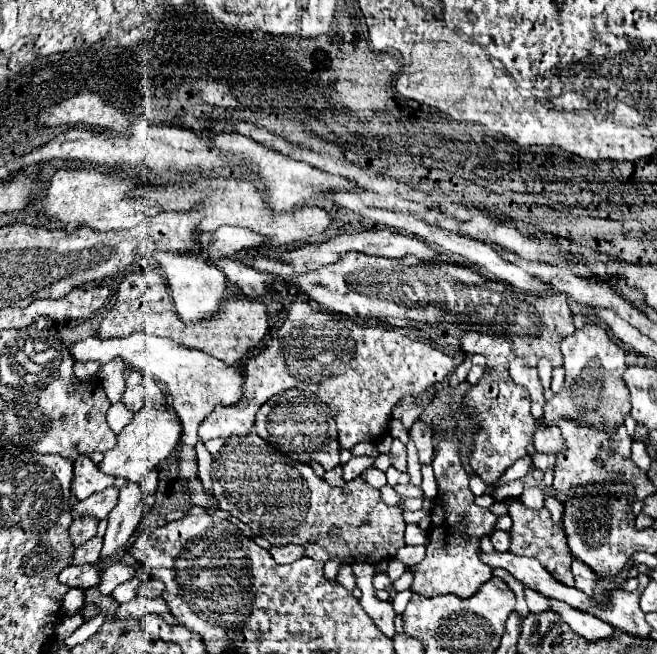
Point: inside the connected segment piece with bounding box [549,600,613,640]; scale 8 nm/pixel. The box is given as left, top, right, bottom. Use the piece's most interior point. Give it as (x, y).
(588, 626)

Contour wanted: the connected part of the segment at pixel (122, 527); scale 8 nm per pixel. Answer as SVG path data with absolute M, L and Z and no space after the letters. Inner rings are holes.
M127 482L119 490L119 502L117 502L115 510L111 510L111 514L107 516L109 526L103 536L103 548L101 548L101 558L99 558L101 570L105 568L105 560L127 544L127 540L131 538L131 534L135 530L135 524L143 516L143 510L145 510L145 506L143 506L141 484Z

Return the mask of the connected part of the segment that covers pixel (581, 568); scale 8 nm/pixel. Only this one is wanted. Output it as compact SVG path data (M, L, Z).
M573 558L571 568L573 568L575 586L577 586L579 590L583 590L585 594L591 596L593 590L595 590L595 572L593 572L587 564L583 564L581 560L577 560L577 558Z

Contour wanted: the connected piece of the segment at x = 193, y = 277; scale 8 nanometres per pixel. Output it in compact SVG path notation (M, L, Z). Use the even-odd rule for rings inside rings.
M157 252L155 258L159 260L167 280L169 280L169 288L173 292L173 302L175 302L175 312L179 314L181 320L185 320L185 322L205 320L219 312L229 288L225 282L225 274L215 264L201 262L189 254L179 256L179 254L169 254L169 252Z

